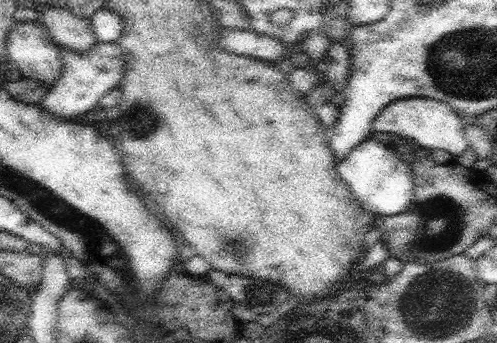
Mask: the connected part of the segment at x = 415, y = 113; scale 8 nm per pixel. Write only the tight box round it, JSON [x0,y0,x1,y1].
[372,96,471,158]

